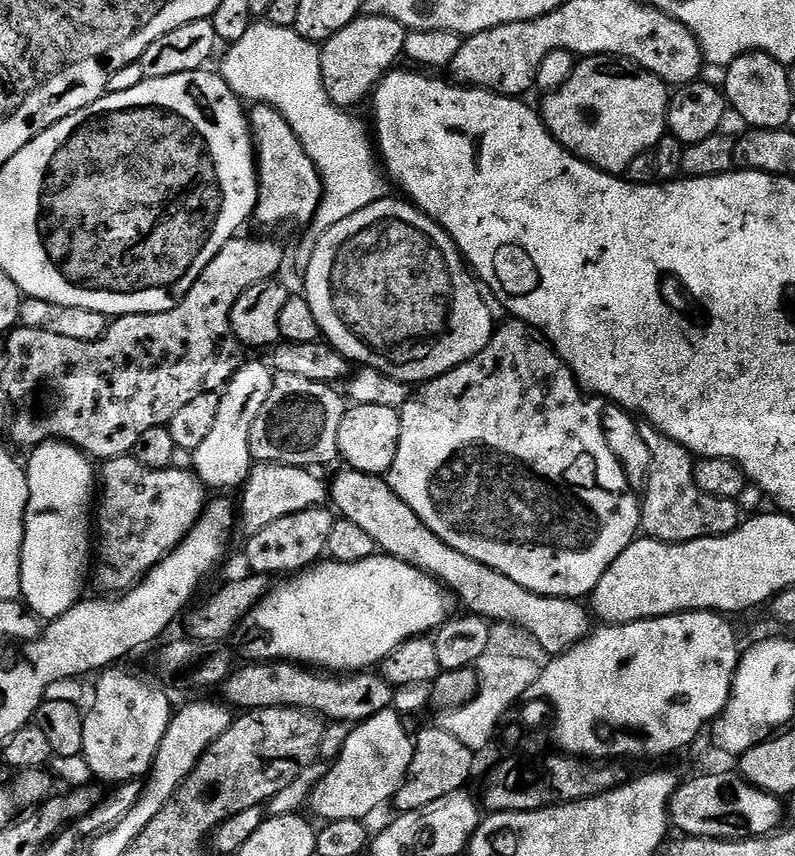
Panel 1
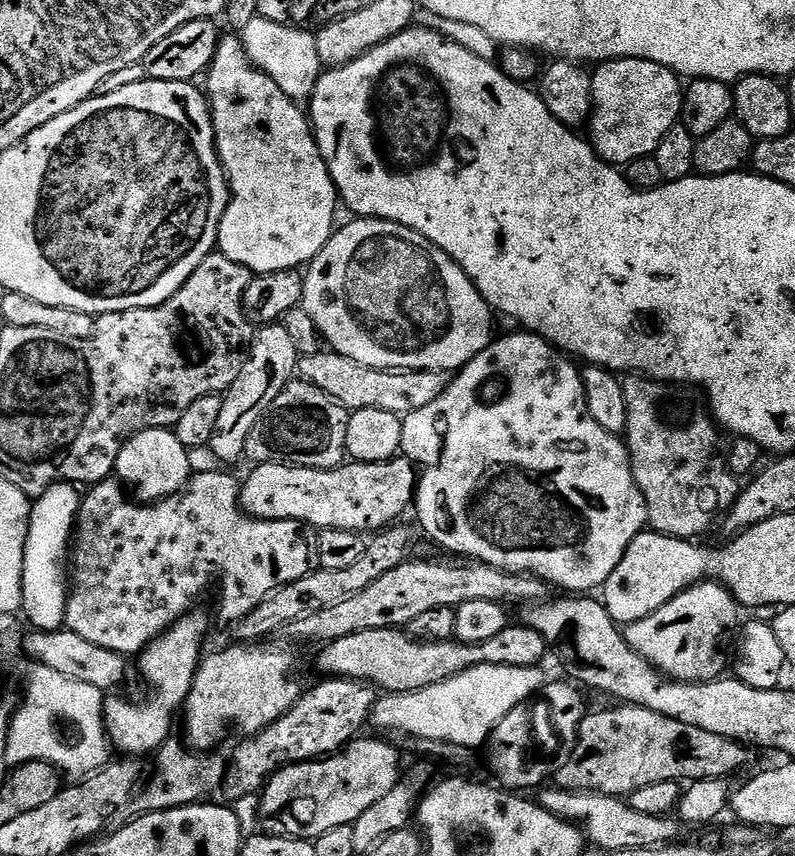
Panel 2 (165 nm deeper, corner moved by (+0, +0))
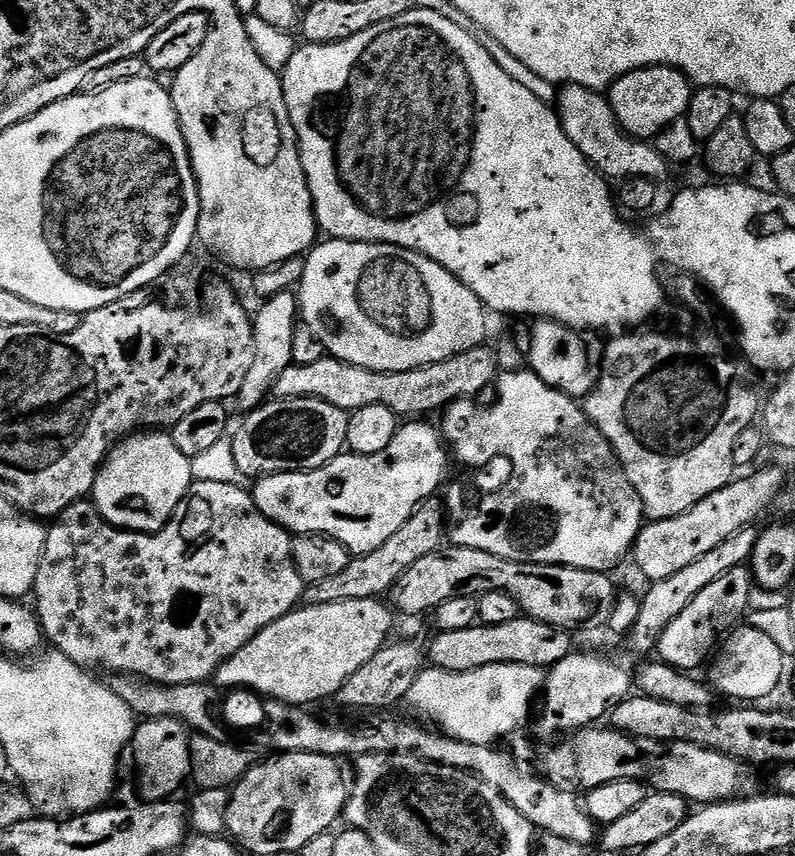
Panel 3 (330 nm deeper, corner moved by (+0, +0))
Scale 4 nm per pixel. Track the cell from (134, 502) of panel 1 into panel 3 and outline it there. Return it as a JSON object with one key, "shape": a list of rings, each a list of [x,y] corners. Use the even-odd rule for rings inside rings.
{"shape":[[[195,481],[161,532],[129,532],[127,528],[116,528],[106,523],[96,505],[91,502],[71,504],[53,524],[56,525],[47,529],[46,546],[42,562],[38,566],[34,611],[40,618],[43,639],[47,643],[49,640],[52,643],[49,645],[55,651],[66,654],[66,658],[70,658],[70,662],[74,662],[80,668],[89,670],[101,668],[102,671],[108,672],[107,674],[141,676],[150,682],[174,686],[202,684],[211,681],[217,670],[231,656],[238,654],[259,632],[266,630],[266,626],[270,626],[287,612],[293,611],[301,603],[304,595],[306,585],[298,574],[292,557],[293,533],[289,532],[283,523],[266,518],[266,514],[258,510],[248,488],[239,488],[230,482]]]}

